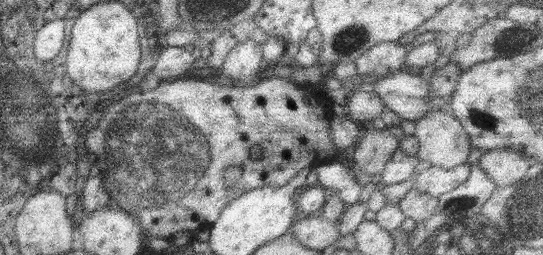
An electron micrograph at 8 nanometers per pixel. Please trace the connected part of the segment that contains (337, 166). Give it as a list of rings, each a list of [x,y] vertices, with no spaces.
[[[336,160],[317,163],[314,168],[317,186],[327,192],[336,193],[346,205],[356,203],[362,186],[354,178],[351,169]]]

